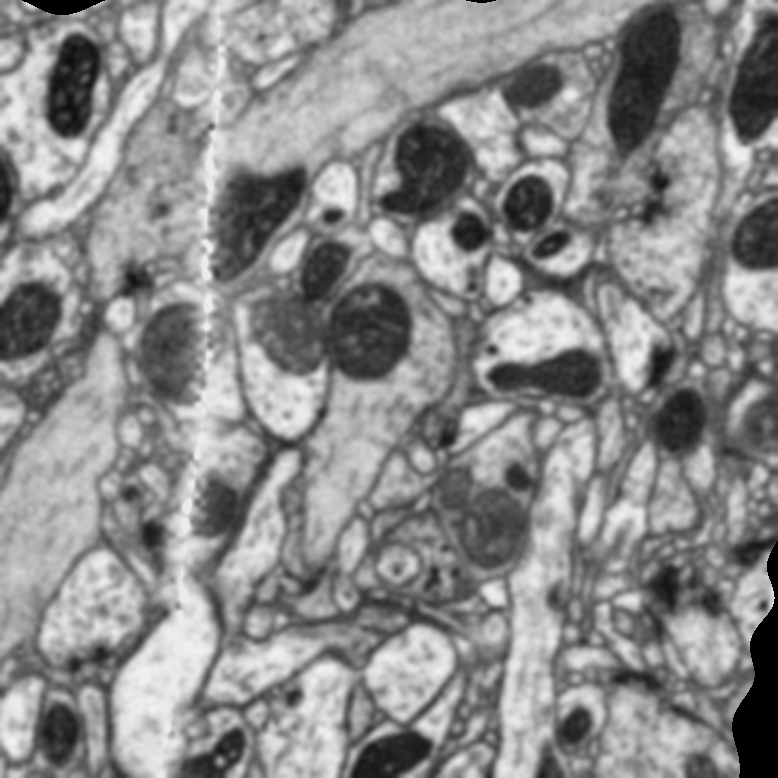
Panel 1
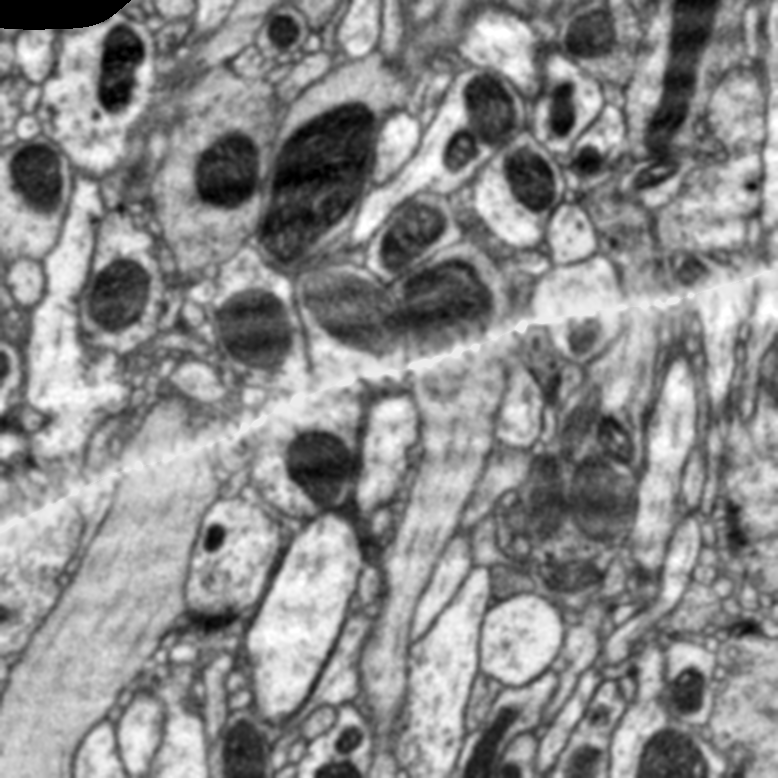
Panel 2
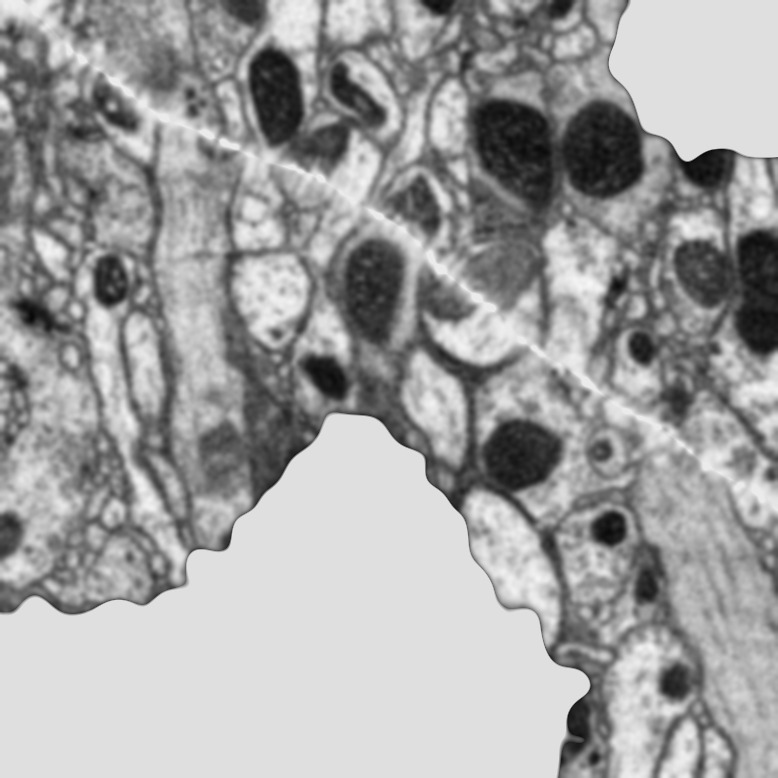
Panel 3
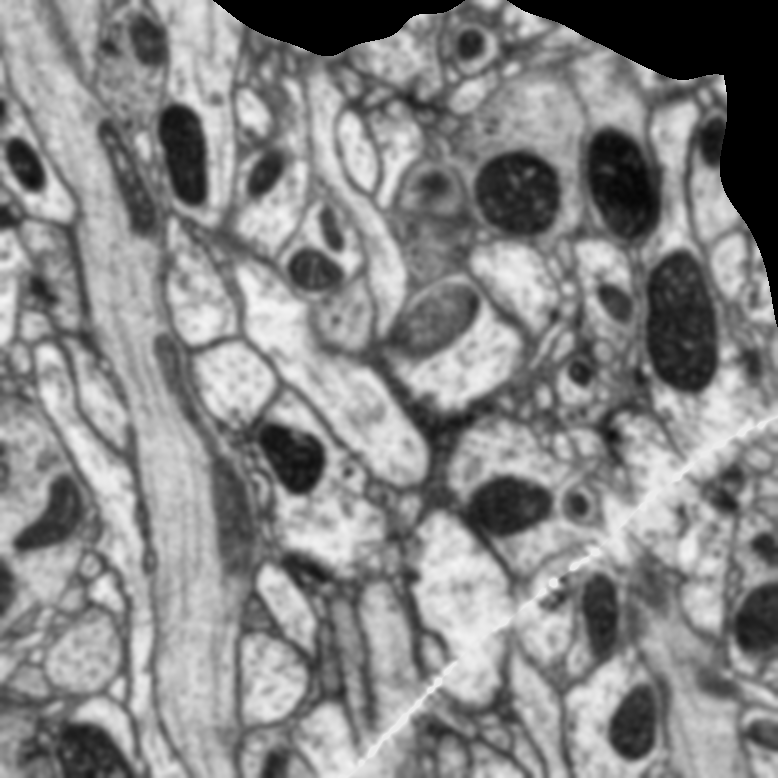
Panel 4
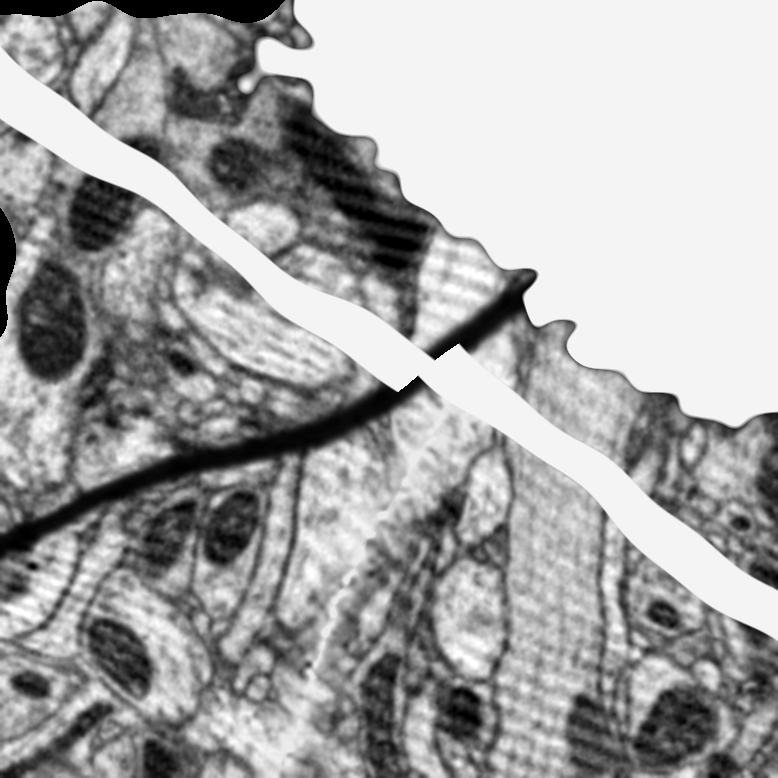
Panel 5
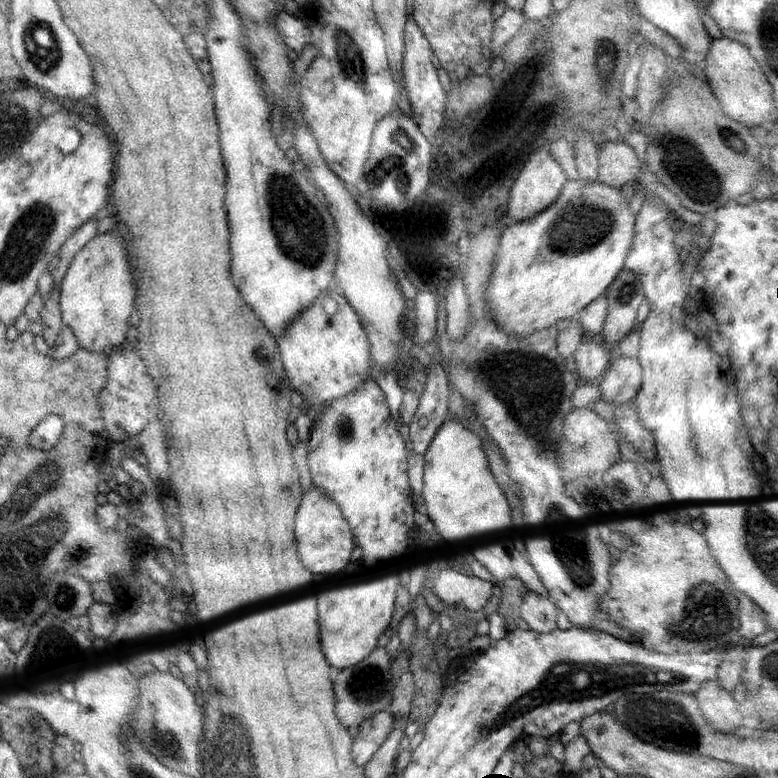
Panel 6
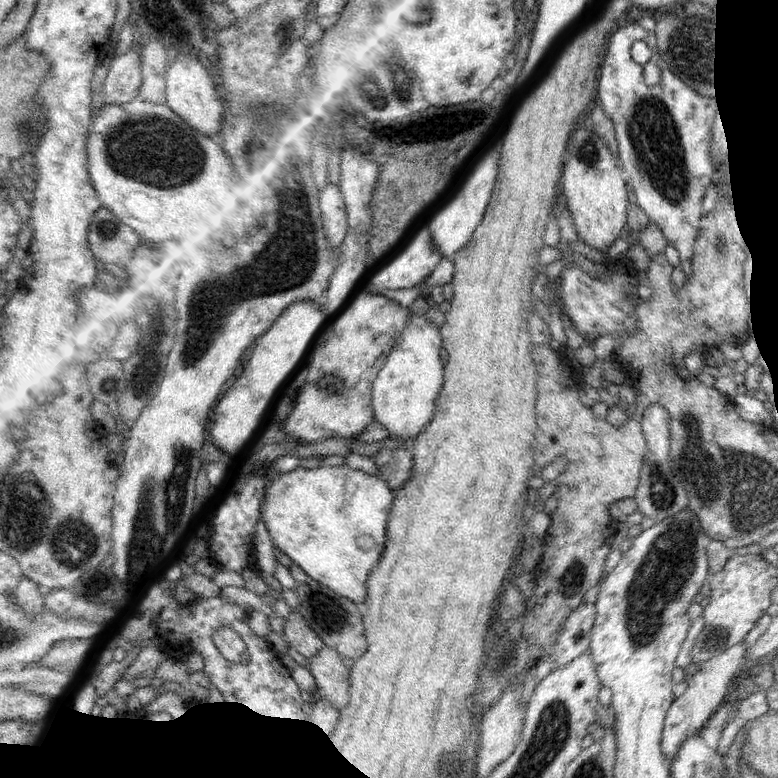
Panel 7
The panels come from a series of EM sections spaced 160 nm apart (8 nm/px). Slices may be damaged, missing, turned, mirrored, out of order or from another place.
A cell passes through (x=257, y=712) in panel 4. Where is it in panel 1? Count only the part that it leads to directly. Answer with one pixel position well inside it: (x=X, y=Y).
(x=405, y=676)

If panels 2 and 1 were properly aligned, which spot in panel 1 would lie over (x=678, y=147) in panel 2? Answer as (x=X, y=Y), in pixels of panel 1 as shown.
(x=622, y=193)

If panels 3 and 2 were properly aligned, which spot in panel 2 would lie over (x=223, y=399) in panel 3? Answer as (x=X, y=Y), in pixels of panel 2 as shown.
(x=605, y=441)

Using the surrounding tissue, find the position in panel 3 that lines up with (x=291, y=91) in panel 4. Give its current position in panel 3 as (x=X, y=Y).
(x=385, y=41)

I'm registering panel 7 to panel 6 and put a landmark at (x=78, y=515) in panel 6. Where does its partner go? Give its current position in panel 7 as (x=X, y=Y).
(x=646, y=437)

